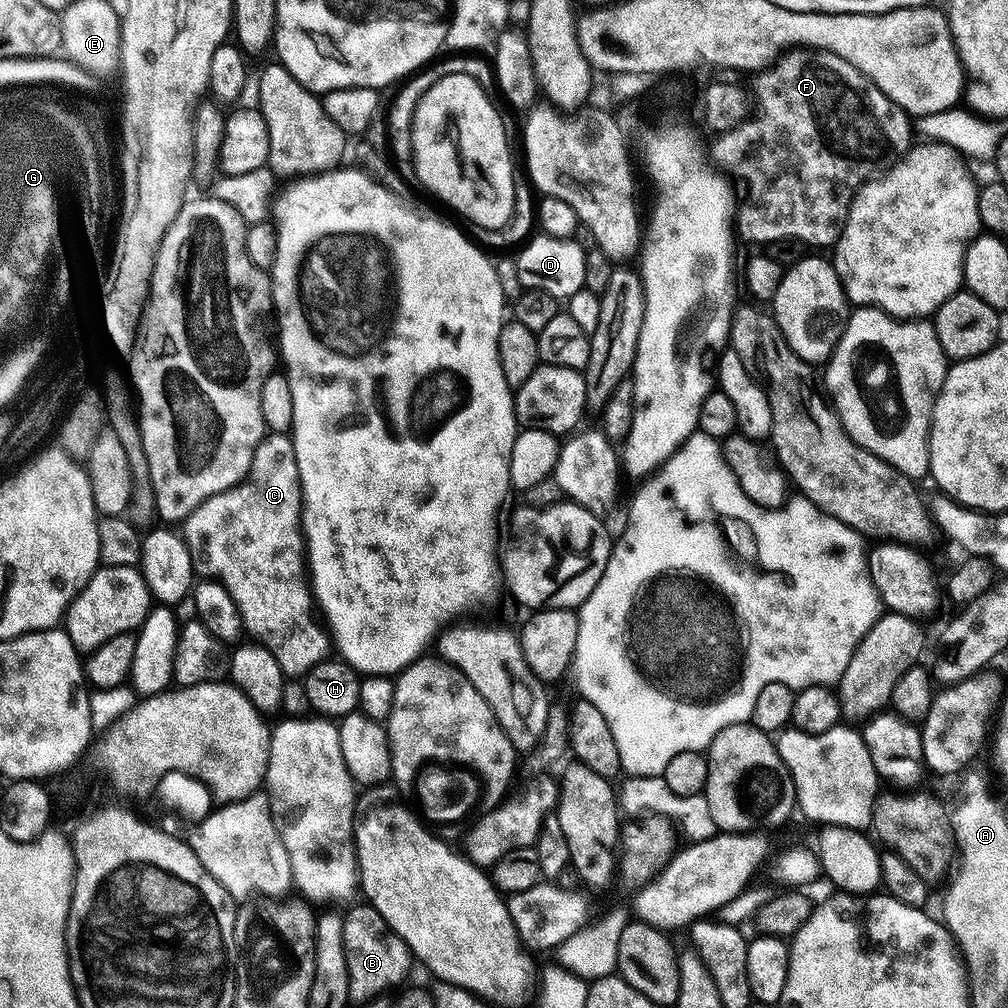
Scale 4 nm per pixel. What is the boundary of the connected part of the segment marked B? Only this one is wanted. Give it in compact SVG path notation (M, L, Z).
M360 902L357 908L352 908L349 912L343 913L344 929L342 936L344 938L344 949L346 950L346 966L348 967L348 977L350 978L349 1001L353 1005L363 1006L368 1000L374 1000L378 996L391 993L391 988L396 988L408 976L408 971L414 965L412 951L398 938L388 927L386 918L378 914L378 910L373 908L367 902Z

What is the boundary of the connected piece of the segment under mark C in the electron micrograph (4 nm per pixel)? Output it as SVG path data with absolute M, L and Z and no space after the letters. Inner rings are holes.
M268 432L260 441L258 450L254 450L254 462L248 475L230 490L208 498L188 516L182 522L182 535L190 550L193 573L200 578L215 580L230 598L234 598L234 606L238 606L242 614L245 633L274 654L285 677L302 678L314 666L329 659L330 633L318 619L308 574L298 458L294 454L291 435Z

